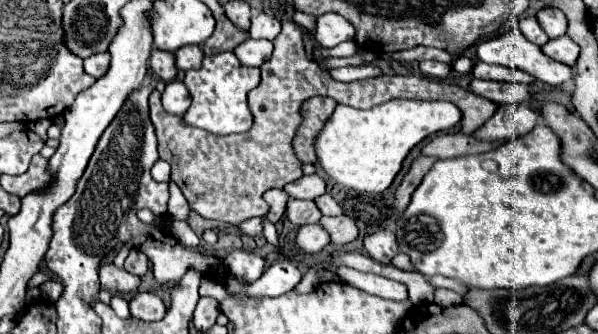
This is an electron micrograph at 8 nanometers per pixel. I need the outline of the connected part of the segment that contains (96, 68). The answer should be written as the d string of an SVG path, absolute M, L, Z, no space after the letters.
M100 53L100 55L92 55L88 59L84 59L84 69L94 75L94 77L102 77L110 67L110 55L108 53Z

